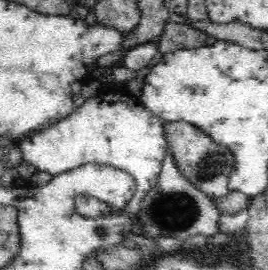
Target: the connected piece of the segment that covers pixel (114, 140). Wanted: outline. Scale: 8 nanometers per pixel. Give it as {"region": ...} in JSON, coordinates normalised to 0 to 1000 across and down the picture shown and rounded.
{"region":[[[384,322],[272,422],[116,504],[93,504],[67,541],[86,589],[138,622],[138,641],[175,637],[198,659],[325,604],[392,604],[474,633],[515,689],[493,770],[474,774],[493,789],[489,807],[504,807],[534,730],[590,685],[623,563],[616,456],[537,396],[500,322]]]}

